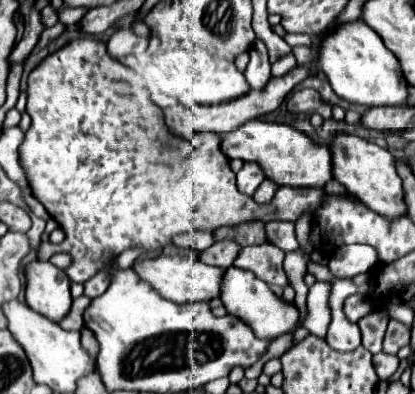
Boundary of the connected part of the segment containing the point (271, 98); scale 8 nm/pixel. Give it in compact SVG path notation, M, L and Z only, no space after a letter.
M296 66L296 70L290 72L290 76L282 76L282 80L270 80L264 90L250 90L250 96L242 96L242 100L234 100L234 104L218 104L214 108L198 108L198 110L190 110L182 104L164 108L162 110L164 112L164 122L166 122L168 130L174 136L182 136L186 140L192 140L196 134L202 134L202 132L224 134L224 132L230 132L230 130L238 128L238 124L244 124L244 122L260 118L268 112L274 112L284 102L288 92L296 84L300 84L304 78L308 78L308 68L306 66Z

